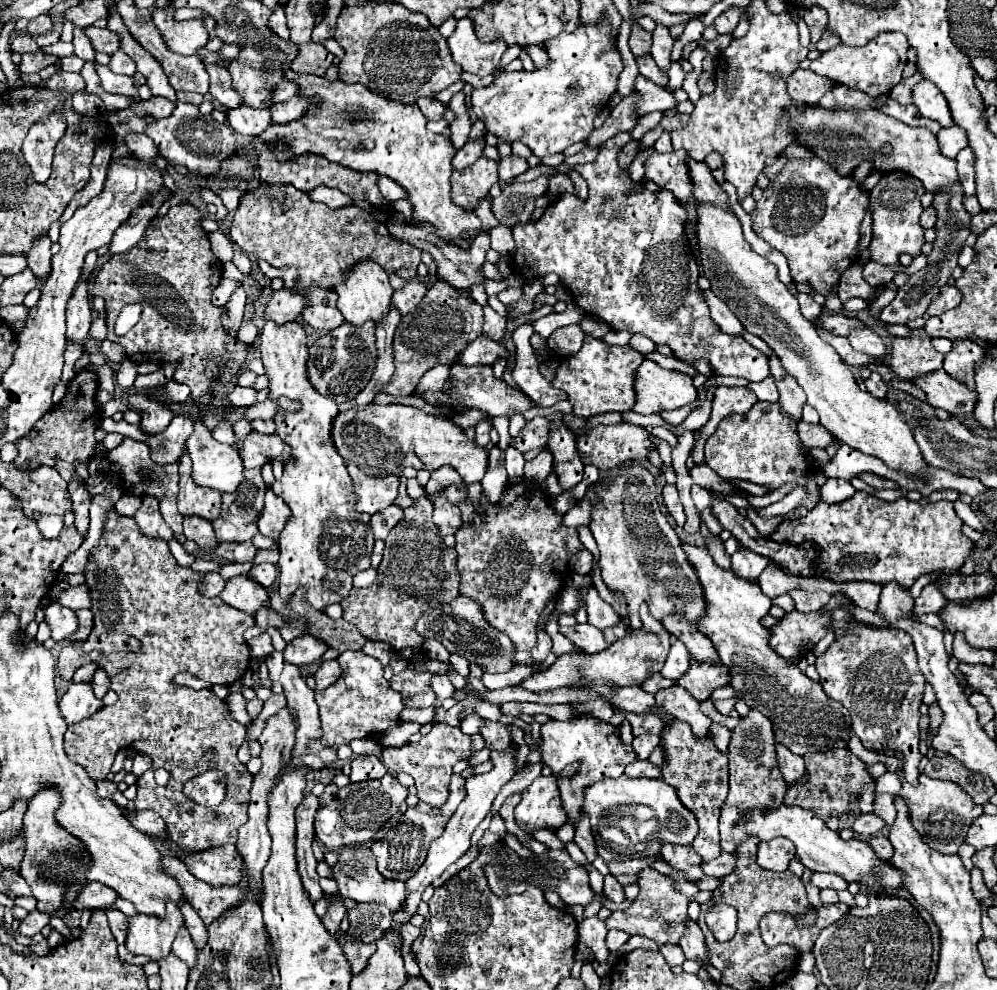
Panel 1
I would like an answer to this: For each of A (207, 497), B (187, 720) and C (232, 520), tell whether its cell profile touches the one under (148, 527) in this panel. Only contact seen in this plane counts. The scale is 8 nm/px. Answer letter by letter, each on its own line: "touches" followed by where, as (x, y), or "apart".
A: apart
B: touches (147, 535)
C: apart

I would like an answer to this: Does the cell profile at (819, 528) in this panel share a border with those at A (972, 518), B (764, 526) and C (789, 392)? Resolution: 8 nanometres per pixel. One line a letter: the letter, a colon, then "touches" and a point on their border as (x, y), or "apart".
A: touches (957, 513)
B: touches (776, 528)
C: apart

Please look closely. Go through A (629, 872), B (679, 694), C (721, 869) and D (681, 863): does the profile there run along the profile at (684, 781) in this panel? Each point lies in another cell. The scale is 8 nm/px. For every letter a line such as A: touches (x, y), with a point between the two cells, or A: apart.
A: apart
B: touches (691, 728)
C: touches (714, 858)
D: touches (697, 853)

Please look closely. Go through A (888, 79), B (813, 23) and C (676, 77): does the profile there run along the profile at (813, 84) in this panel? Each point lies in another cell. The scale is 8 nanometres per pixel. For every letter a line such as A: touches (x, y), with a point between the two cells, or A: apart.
A: touches (824, 75)
B: apart
C: apart

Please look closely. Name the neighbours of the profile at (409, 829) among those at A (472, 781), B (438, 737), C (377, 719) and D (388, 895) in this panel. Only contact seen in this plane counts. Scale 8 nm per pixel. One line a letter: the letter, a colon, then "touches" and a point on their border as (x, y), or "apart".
A: touches (443, 830)
B: touches (447, 798)
C: apart
D: touches (377, 868)

